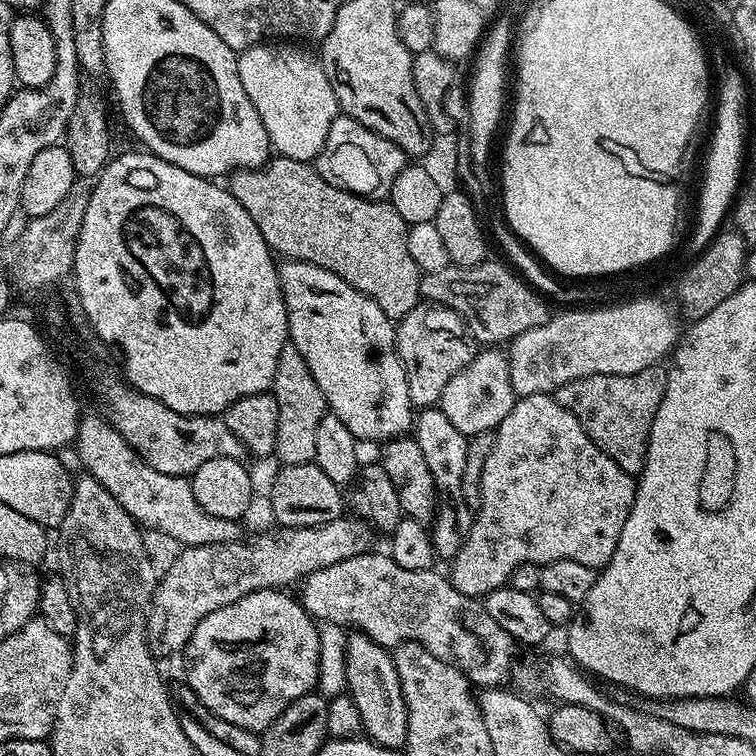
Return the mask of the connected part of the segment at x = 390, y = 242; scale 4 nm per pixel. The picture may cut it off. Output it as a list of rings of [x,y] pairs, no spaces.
[[[279,154],[273,155],[262,168],[241,168],[240,171],[231,173],[227,177],[226,187],[229,192],[234,194],[234,198],[238,198],[238,202],[242,202],[246,214],[250,214],[250,218],[254,218],[254,226],[258,226],[262,238],[267,242],[273,253],[280,255],[281,252],[281,257],[289,260],[304,260],[306,263],[318,266],[322,270],[330,270],[334,274],[338,274],[338,278],[342,278],[350,286],[354,286],[354,290],[369,296],[388,315],[388,319],[393,322],[400,321],[406,314],[410,314],[410,310],[414,310],[421,303],[420,277],[422,273],[420,267],[414,262],[414,258],[410,258],[410,246],[406,246],[410,225],[404,221],[402,214],[398,214],[398,210],[394,210],[391,202],[385,202],[380,198],[356,196],[352,192],[346,191],[345,188],[339,188],[323,180],[311,163],[295,160],[294,158],[286,158]]]

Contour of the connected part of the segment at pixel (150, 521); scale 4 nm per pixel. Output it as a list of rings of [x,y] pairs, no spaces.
[[[81,415],[80,425],[76,431],[74,449],[80,455],[80,464],[87,475],[92,476],[130,514],[137,525],[145,529],[153,528],[185,548],[194,546],[210,546],[218,542],[234,542],[241,539],[240,524],[230,518],[214,518],[214,514],[206,514],[202,506],[198,506],[198,498],[194,498],[191,479],[182,476],[161,474],[146,463],[135,448],[126,442],[122,433],[109,424],[103,415]]]

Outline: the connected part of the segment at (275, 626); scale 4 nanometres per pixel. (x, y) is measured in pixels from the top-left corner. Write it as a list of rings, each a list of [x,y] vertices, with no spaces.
[[[263,588],[246,594],[246,598],[238,598],[238,602],[230,602],[230,606],[214,610],[214,614],[206,614],[206,618],[198,622],[188,640],[187,687],[191,688],[209,712],[251,732],[263,733],[274,722],[274,718],[278,718],[278,714],[282,714],[286,706],[290,706],[290,702],[316,688],[320,629],[299,599],[295,595],[287,596],[288,594],[287,591],[274,588]]]

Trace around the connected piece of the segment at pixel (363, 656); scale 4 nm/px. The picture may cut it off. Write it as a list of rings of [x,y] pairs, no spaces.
[[[348,632],[346,642],[347,695],[354,698],[362,714],[363,735],[383,748],[403,749],[408,729],[408,711],[402,694],[402,682],[392,661],[392,652],[371,640],[364,632]]]

